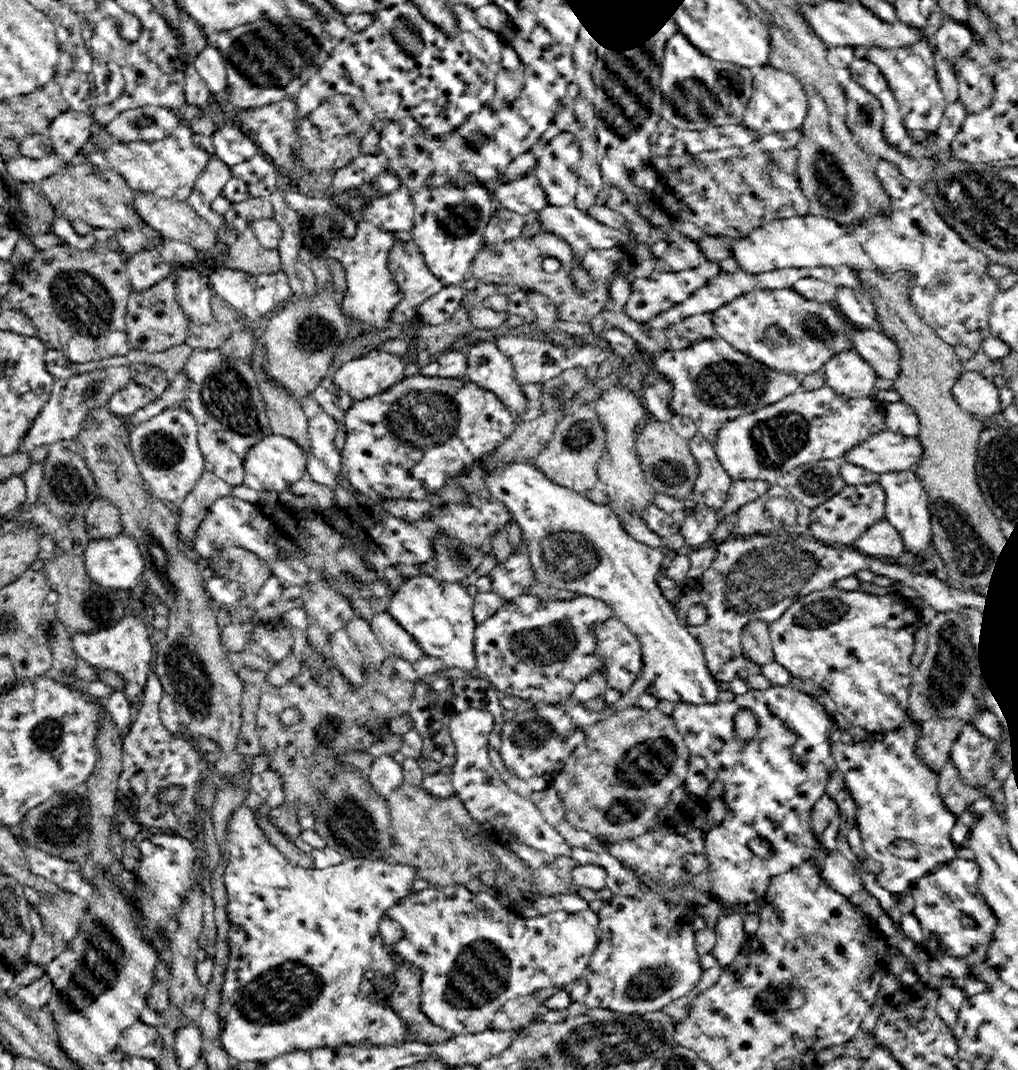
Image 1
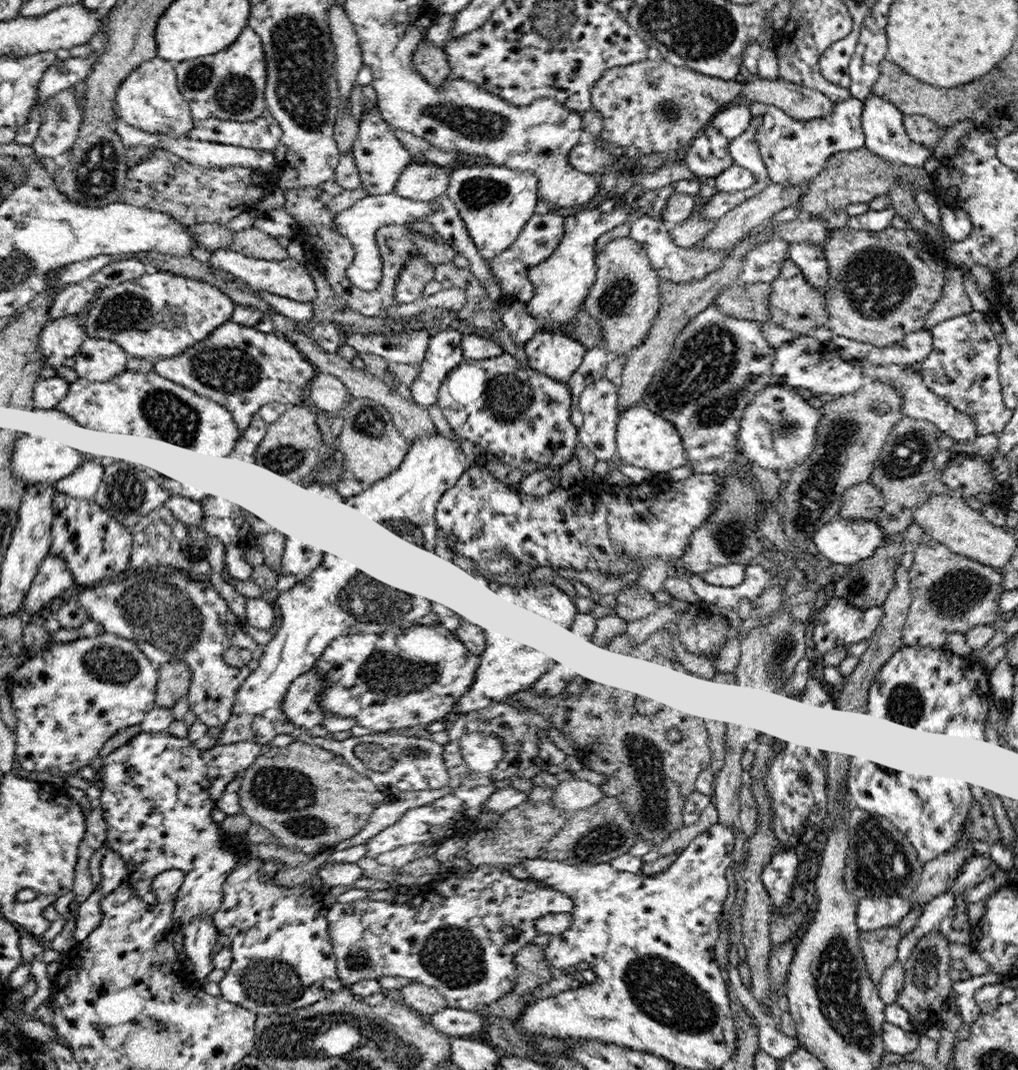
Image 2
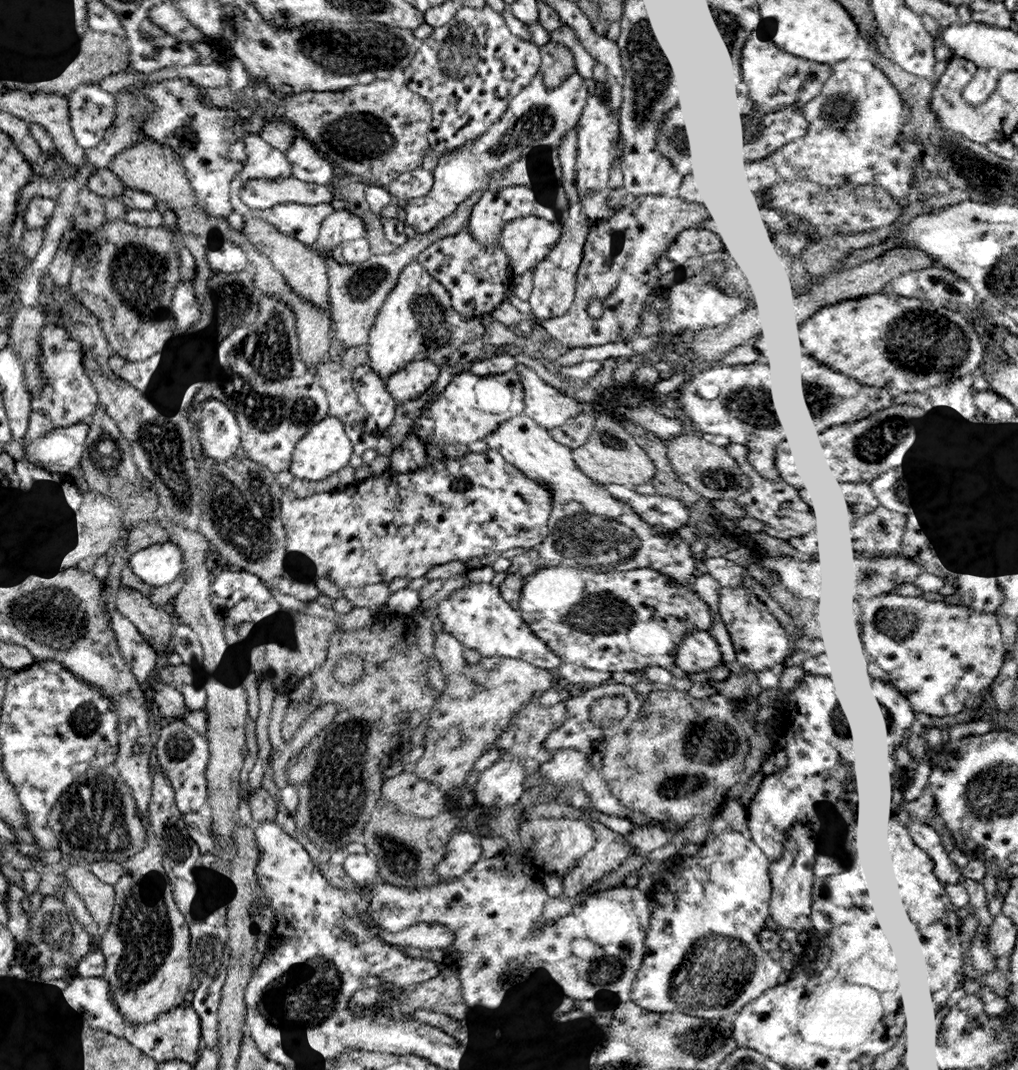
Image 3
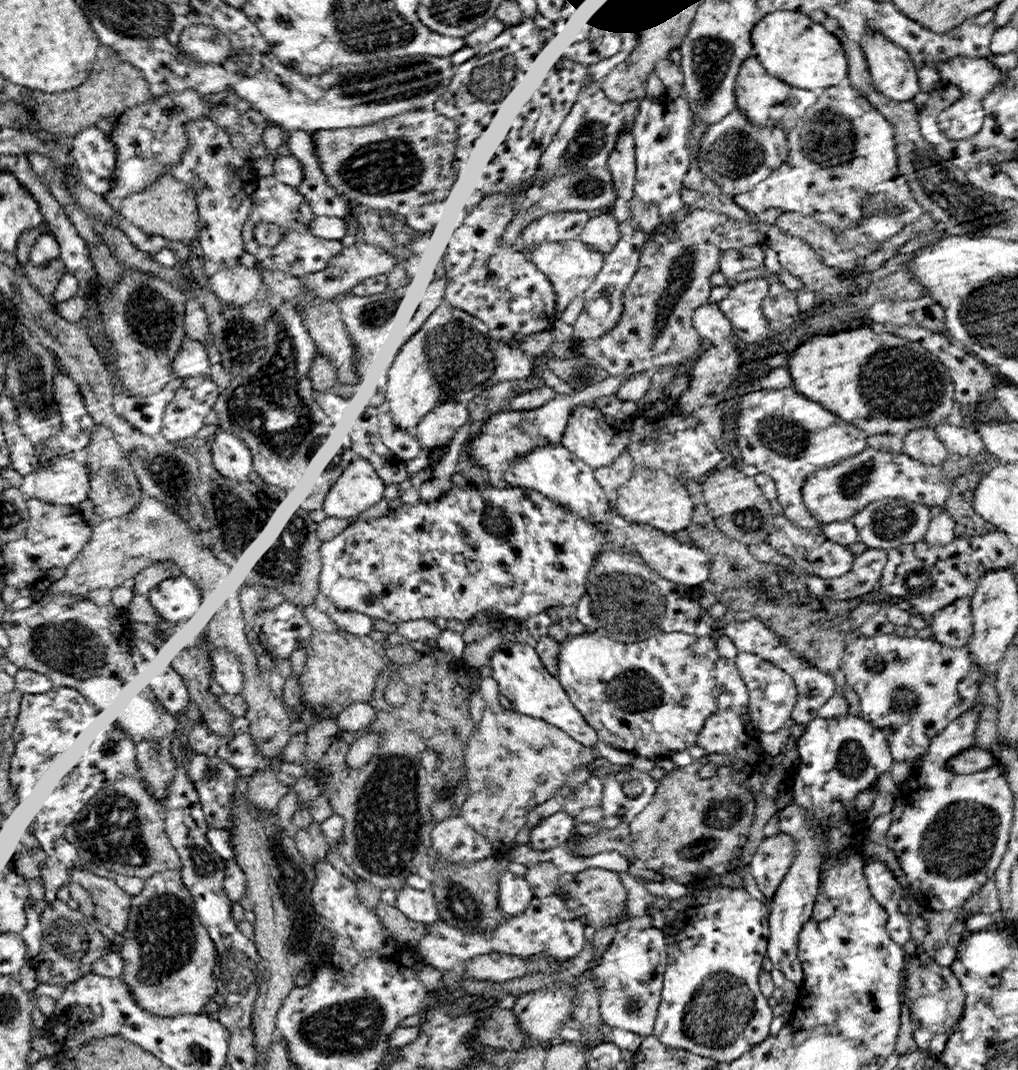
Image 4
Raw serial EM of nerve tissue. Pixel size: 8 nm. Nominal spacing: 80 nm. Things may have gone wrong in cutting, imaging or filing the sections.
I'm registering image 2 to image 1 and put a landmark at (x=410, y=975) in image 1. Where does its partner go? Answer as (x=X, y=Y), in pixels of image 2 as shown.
(x=533, y=956)

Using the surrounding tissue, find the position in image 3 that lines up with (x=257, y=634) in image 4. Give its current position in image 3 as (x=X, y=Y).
(x=220, y=605)

